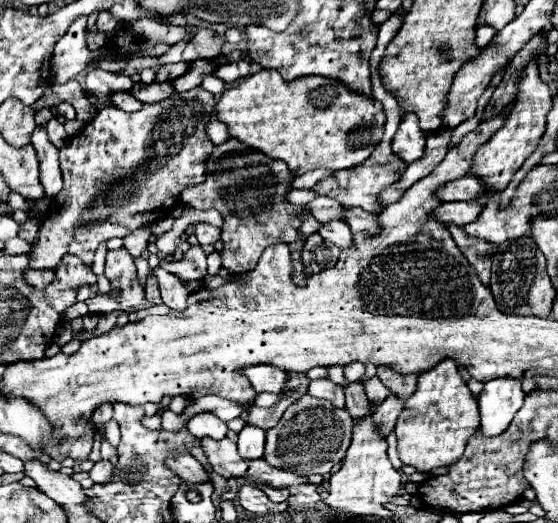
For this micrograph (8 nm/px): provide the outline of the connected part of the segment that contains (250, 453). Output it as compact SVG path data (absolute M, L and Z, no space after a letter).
M245 425L239 433L239 455L245 459L261 459L265 447L265 431L255 429L253 425Z

